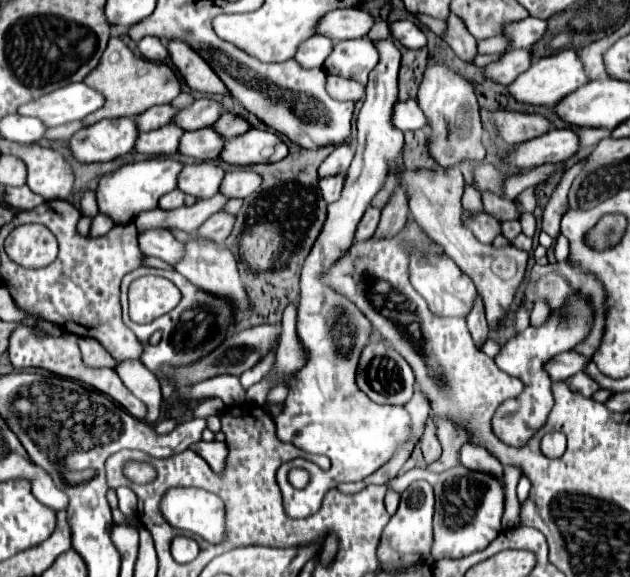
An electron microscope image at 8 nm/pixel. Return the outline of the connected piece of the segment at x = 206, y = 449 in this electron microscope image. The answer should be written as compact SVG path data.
M200 440L200 442L196 442L192 446L192 450L196 454L200 454L216 474L224 472L226 458L228 458L228 446L226 446L226 442L216 442L216 440L214 442L204 442L204 440Z

